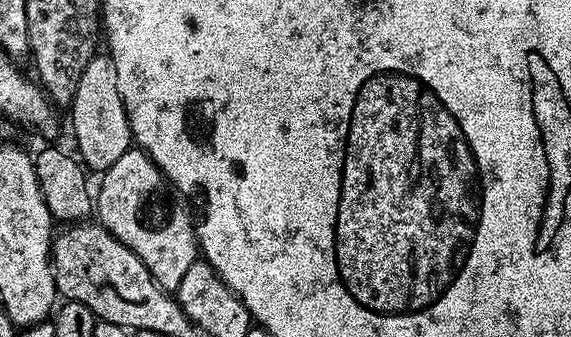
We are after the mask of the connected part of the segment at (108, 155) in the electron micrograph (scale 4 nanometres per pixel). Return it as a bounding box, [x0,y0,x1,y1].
[70,55,133,174]

